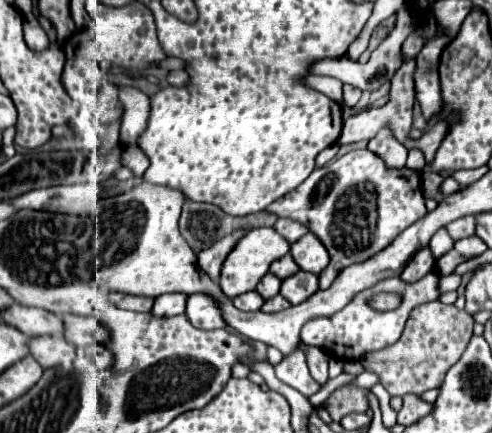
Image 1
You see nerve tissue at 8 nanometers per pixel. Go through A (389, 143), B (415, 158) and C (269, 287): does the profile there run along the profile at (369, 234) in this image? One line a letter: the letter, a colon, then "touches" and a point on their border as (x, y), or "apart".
A: touches (381, 159)
B: touches (413, 169)
C: apart

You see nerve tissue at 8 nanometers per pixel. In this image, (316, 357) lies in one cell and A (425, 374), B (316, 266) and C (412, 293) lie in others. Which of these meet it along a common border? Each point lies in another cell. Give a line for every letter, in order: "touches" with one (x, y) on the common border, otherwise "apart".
A: apart
B: apart
C: touches (316, 346)

